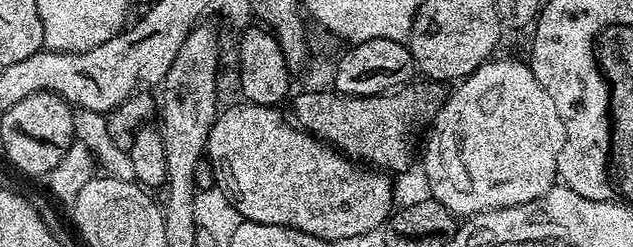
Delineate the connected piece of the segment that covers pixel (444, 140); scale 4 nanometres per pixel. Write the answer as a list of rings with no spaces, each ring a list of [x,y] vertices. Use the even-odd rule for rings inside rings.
[[[491,59],[486,61],[472,75],[468,75],[464,78],[461,84],[455,88],[459,88],[455,93],[451,92],[449,96],[447,96],[446,101],[442,104],[442,110],[434,116],[432,122],[434,134],[426,141],[426,158],[423,159],[422,165],[426,168],[426,181],[430,184],[429,196],[433,198],[433,200],[444,203],[444,207],[448,207],[448,211],[452,211],[455,218],[458,219],[475,217],[478,213],[492,211],[493,209],[516,207],[520,203],[532,203],[536,199],[540,199],[540,195],[547,193],[559,180],[558,156],[566,142],[566,132],[562,126],[560,115],[556,111],[556,103],[552,103],[548,91],[544,91],[544,87],[540,87],[540,79],[536,79],[536,75],[531,71],[529,64],[527,64],[525,60],[498,60],[499,59]]]

